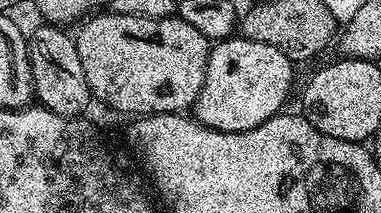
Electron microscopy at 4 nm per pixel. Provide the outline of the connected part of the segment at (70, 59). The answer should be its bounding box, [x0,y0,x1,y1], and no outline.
[28,23,91,119]

